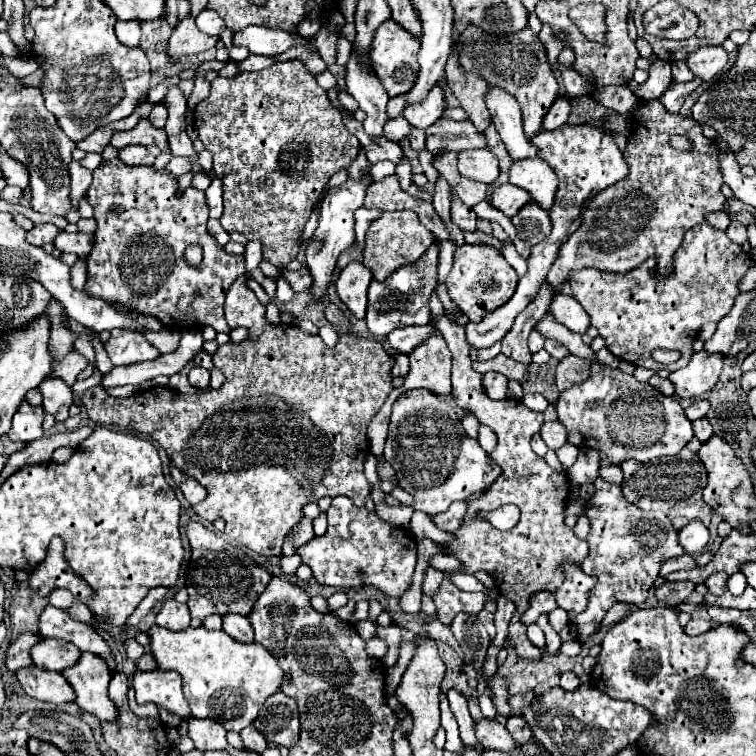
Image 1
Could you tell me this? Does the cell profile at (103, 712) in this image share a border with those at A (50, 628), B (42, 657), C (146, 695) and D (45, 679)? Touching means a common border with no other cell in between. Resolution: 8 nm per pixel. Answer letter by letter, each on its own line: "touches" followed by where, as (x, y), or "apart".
A: touches (99, 659)
B: touches (74, 664)
C: apart
D: touches (70, 685)

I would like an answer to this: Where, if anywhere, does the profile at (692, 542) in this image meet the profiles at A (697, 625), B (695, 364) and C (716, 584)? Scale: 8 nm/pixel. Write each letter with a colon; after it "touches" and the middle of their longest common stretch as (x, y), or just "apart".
A: apart
B: apart
C: apart

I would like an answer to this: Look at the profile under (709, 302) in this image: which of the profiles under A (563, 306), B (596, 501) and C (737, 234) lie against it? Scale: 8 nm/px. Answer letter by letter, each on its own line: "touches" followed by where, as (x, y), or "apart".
A: touches (583, 308)
B: apart
C: touches (731, 240)

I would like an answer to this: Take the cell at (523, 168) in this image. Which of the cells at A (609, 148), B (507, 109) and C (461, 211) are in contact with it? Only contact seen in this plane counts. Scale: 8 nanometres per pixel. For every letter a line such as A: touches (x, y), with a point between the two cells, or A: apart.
A: touches (555, 174)
B: touches (525, 158)
C: apart

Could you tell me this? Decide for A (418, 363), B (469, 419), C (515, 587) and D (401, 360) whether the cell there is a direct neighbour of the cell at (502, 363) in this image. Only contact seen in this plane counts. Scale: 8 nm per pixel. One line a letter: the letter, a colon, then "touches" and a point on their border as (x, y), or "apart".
A: apart
B: apart
C: touches (475, 369)
D: apart

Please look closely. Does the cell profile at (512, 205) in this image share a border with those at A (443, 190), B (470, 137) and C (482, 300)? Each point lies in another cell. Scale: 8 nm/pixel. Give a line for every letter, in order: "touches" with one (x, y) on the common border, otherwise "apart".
A: apart
B: apart
C: apart

